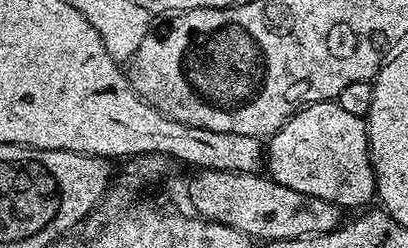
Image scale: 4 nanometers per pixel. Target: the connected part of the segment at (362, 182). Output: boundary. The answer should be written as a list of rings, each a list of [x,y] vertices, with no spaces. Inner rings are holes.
[[[324,100],[323,102],[319,102],[318,104],[312,104],[311,106],[307,106],[303,111],[296,112],[296,114],[294,114],[294,116],[291,117],[289,121],[286,122],[285,125],[283,125],[283,127],[277,131],[276,134],[274,134],[274,136],[268,137],[267,172],[268,172],[268,175],[272,176],[275,182],[279,182],[283,186],[291,186],[291,190],[299,190],[299,194],[311,194],[315,198],[323,198],[327,202],[331,202],[332,204],[338,204],[338,206],[342,208],[342,210],[349,210],[349,208],[357,208],[357,207],[358,207],[357,209],[360,209],[362,206],[365,206],[365,205],[360,206],[360,204],[367,203],[369,199],[372,201],[375,196],[375,181],[373,179],[373,164],[371,163],[371,161],[369,161],[369,130],[367,127],[366,121],[362,119],[362,117],[360,116],[356,116],[355,114],[350,114],[348,110],[343,110],[343,106],[339,106],[336,102],[332,100]]]

